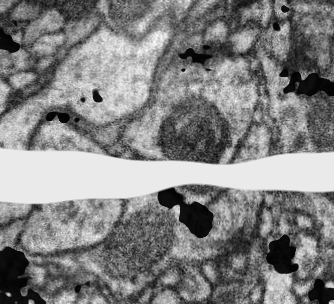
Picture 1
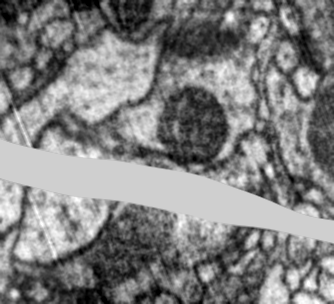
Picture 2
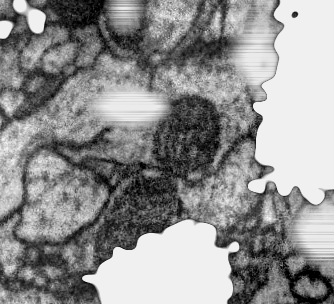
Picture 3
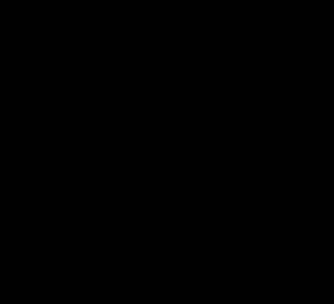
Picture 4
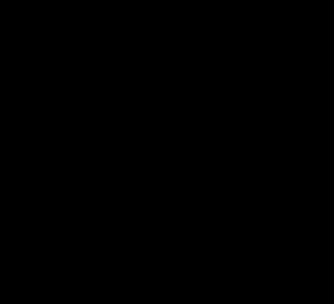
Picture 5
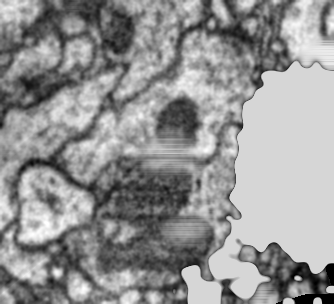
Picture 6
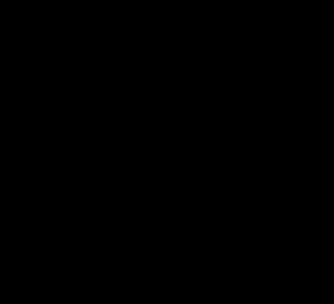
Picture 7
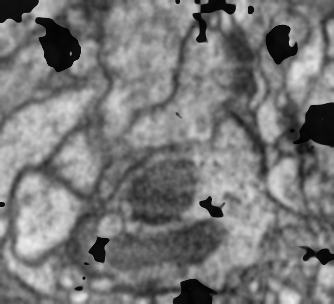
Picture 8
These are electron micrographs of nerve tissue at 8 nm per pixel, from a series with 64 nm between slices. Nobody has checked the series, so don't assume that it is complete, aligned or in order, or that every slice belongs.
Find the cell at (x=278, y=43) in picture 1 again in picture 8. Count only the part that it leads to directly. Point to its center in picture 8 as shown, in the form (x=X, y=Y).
(x=272, y=124)

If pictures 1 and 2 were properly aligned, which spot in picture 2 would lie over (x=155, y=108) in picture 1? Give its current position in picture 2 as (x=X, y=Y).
(x=159, y=100)

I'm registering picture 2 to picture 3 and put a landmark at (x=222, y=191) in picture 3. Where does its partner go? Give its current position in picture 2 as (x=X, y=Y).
(x=224, y=177)

